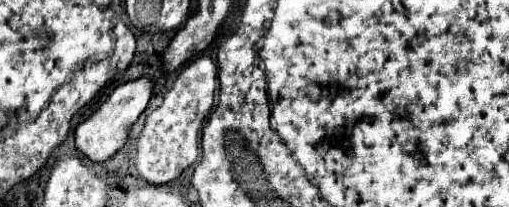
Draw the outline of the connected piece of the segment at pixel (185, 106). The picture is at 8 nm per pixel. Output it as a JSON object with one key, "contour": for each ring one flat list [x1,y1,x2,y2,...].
{"contour":[[208,55,194,59,180,71,162,105,146,117,136,145,136,171,150,185,164,185,176,179,198,157,198,131,210,113,216,89,216,65]]}

